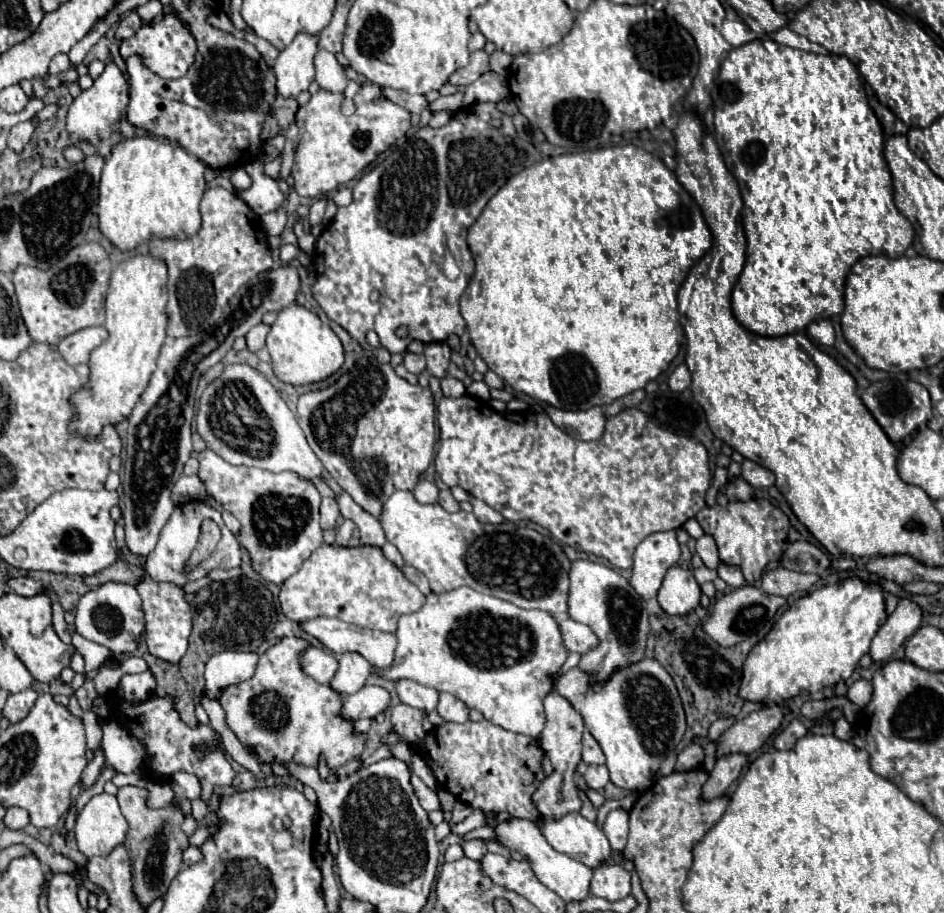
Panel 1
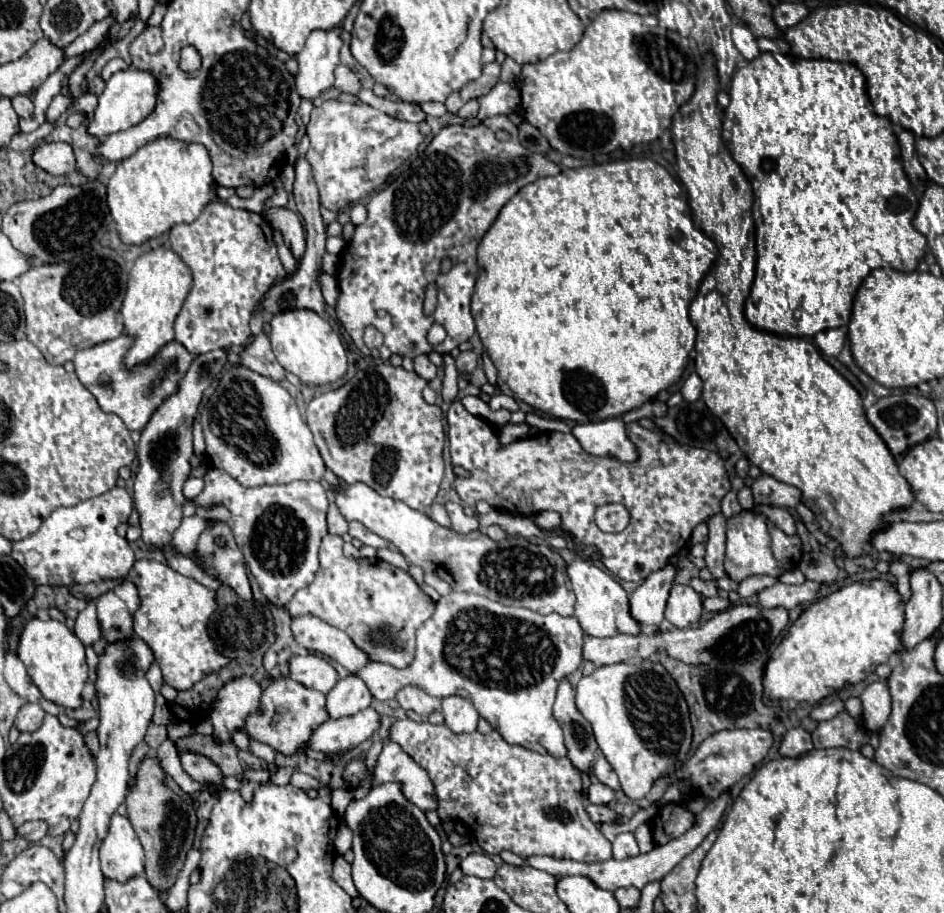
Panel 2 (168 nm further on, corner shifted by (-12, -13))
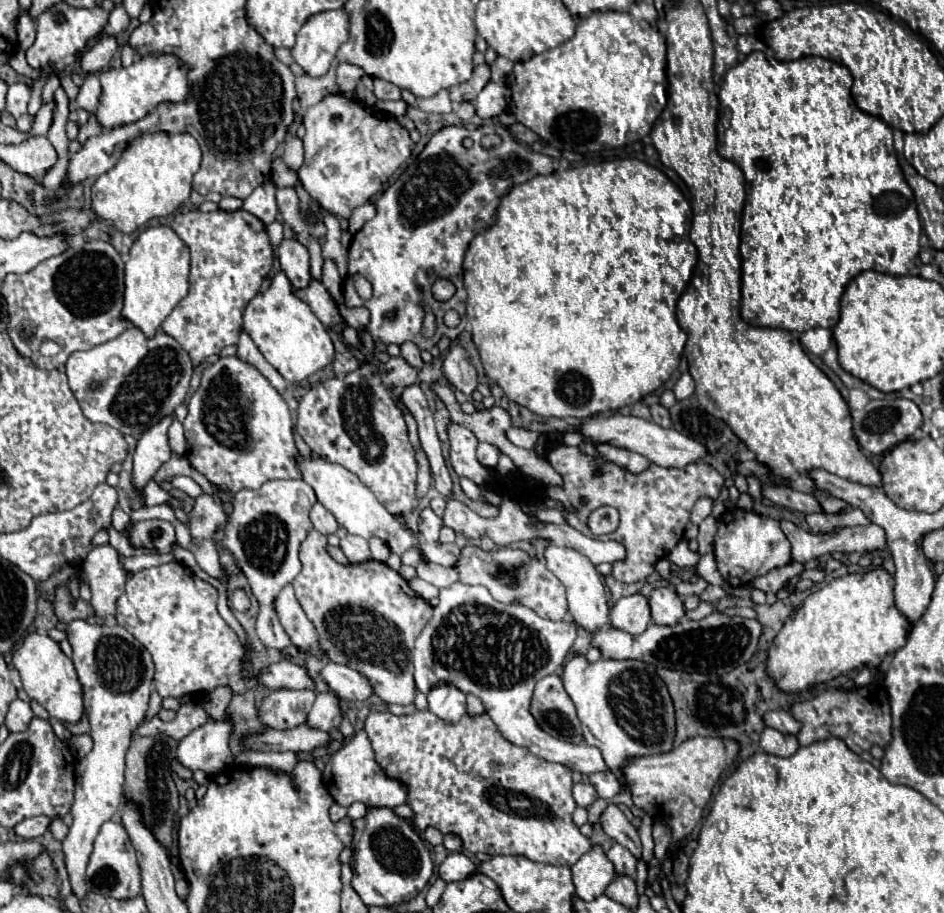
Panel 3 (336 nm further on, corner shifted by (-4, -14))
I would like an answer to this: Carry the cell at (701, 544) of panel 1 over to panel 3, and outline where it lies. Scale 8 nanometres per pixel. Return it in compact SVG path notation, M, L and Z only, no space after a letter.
M713 516L705 518L699 526L699 554L709 554L713 552L713 538L715 538L715 530L717 530L717 520Z

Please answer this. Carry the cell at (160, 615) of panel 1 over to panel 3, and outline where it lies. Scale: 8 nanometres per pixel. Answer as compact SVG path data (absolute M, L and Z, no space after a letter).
M179 562L155 566L133 574L127 580L125 594L117 600L117 624L131 632L153 656L155 664L155 688L161 698L173 696L181 698L185 694L195 692L209 692L217 686L231 686L235 692L245 692L255 684L265 684L271 690L277 688L291 688L291 690L315 690L315 682L309 676L305 666L299 666L287 658L277 664L267 666L257 678L241 678L241 658L243 646L237 634L227 626L227 622L217 612L217 590L209 582L197 578L187 566Z

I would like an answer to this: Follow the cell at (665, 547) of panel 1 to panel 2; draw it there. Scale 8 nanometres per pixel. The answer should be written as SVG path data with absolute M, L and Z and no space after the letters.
M675 565L651 573L629 597L629 613L639 627L657 627L663 621L665 603L675 577Z

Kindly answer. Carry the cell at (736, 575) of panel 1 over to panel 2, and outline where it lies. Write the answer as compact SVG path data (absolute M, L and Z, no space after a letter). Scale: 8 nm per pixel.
M769 575L747 577L747 581L741 581L741 583L739 583L739 595L741 595L743 599L753 597L757 591L761 591L761 589L765 589L765 587L771 587L771 585L775 585L777 581L779 581L779 579L773 579L773 577L769 577Z

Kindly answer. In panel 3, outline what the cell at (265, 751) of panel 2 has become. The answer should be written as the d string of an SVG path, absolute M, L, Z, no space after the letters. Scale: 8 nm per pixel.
M229 716L221 720L209 718L203 726L195 728L179 742L177 760L191 770L203 770L207 774L219 774L231 768L231 732L233 722Z

